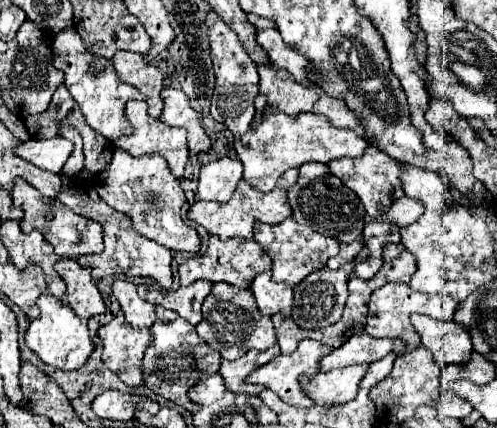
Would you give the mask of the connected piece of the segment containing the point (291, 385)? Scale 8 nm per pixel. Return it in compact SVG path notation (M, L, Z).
M304 339L300 341L300 347L292 355L278 355L272 363L248 375L248 383L260 383L272 389L288 405L310 407L314 403L300 391L298 377L300 375L314 377L318 373L318 361L330 351L332 349L330 347L326 349L320 341Z

